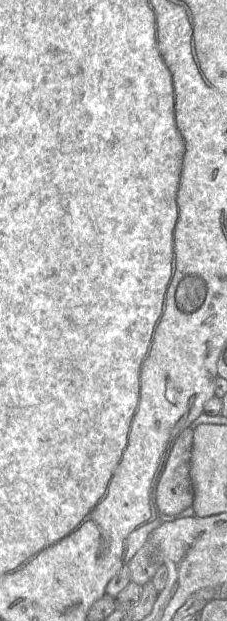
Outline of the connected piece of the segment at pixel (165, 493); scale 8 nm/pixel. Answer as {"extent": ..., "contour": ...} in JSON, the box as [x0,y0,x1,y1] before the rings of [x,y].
{"extent":[156,428,194,516],"contour":[[[185,428],[173,443],[156,486],[160,515],[175,516],[191,508],[194,488],[190,476],[194,430]]]}

